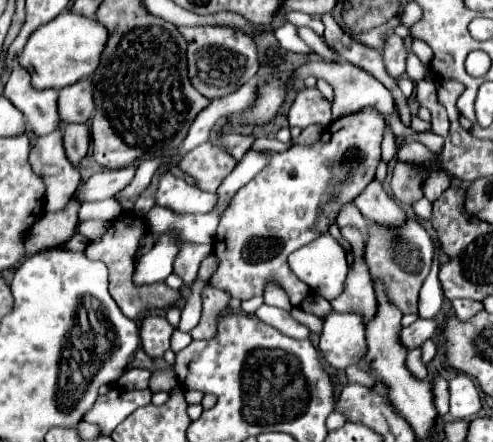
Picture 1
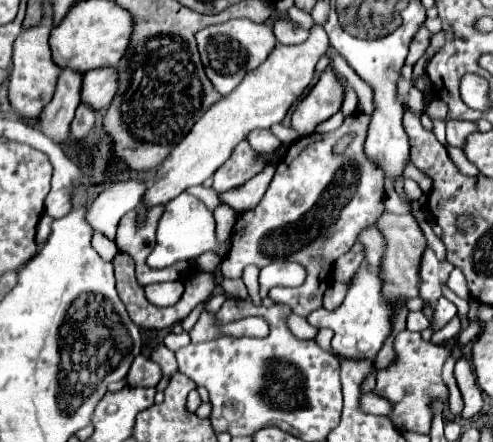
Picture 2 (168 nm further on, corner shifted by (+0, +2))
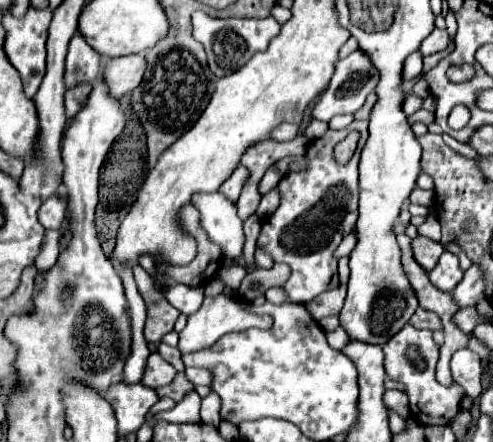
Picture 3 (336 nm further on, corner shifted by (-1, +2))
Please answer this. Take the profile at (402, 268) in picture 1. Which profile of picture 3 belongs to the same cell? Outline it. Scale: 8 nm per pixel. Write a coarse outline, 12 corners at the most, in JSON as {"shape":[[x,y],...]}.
{"shape":[[451,252],[429,272],[431,284],[451,292],[463,272]]}

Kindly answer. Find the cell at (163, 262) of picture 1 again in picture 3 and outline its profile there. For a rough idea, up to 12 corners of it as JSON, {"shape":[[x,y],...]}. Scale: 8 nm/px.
{"shape":[[213,192],[195,196],[201,226],[223,250],[241,256],[245,234],[237,208]]}

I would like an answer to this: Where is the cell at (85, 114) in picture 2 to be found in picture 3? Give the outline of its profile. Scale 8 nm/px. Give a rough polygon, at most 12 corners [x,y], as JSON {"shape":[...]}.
{"shape":[[91,84],[65,92],[67,118],[75,118],[87,102]]}

